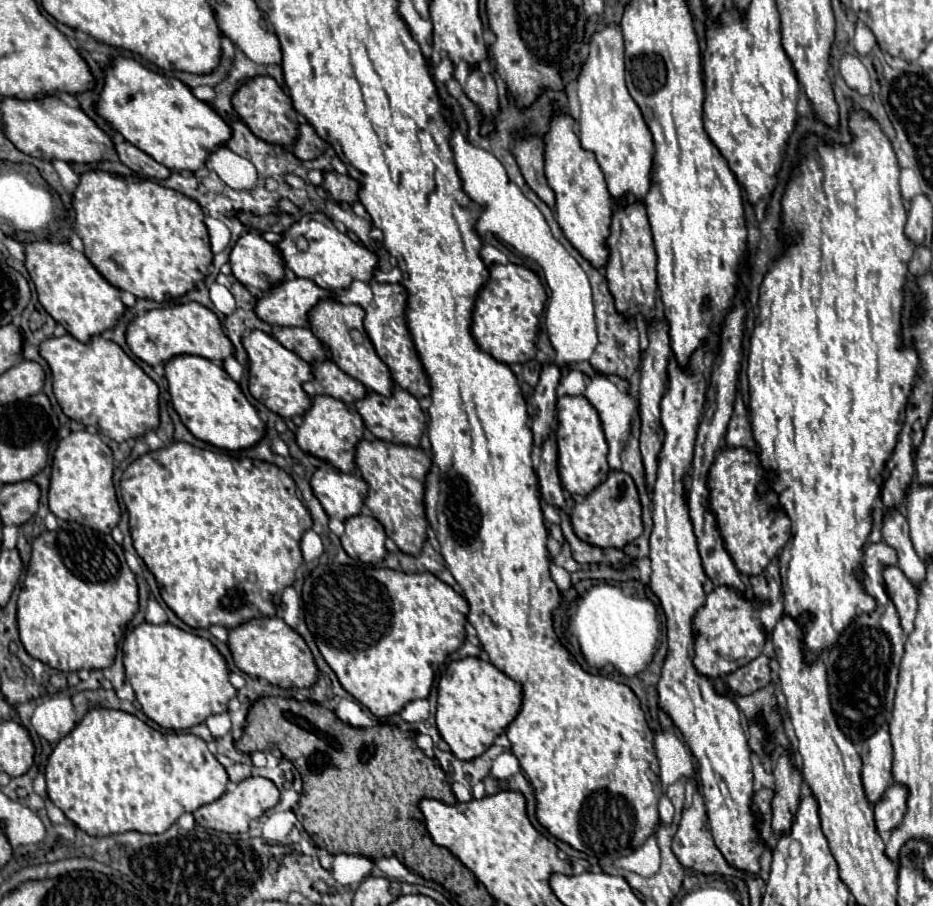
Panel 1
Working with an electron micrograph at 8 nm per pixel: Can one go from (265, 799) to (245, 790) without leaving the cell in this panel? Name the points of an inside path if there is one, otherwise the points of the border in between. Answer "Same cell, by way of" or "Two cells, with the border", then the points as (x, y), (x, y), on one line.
Same cell, by way of (259, 786)

